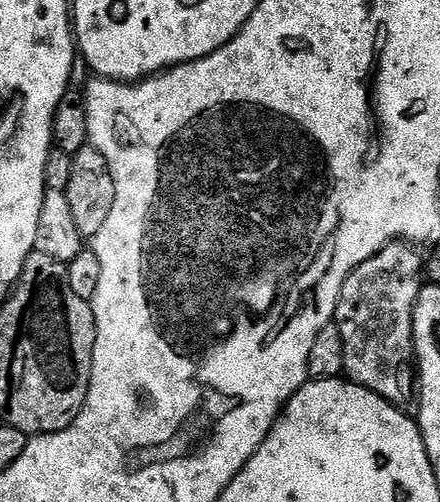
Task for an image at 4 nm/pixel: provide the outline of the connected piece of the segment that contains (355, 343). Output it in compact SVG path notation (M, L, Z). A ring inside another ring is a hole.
M397 241L395 243L388 243L383 247L377 255L370 257L370 261L362 261L362 265L358 265L354 269L354 273L350 273L346 277L346 285L342 285L342 293L338 297L338 305L336 306L336 314L334 316L334 322L338 333L342 339L342 349L344 350L344 375L349 380L358 385L362 385L366 389L370 389L374 393L378 393L378 397L382 397L387 403L392 404L394 407L401 409L408 409L408 406L413 406L414 400L418 395L418 368L416 362L416 349L412 346L412 333L414 319L414 305L418 301L420 296L420 288L422 286L422 259L415 255L415 250L410 249L409 244L403 241Z

